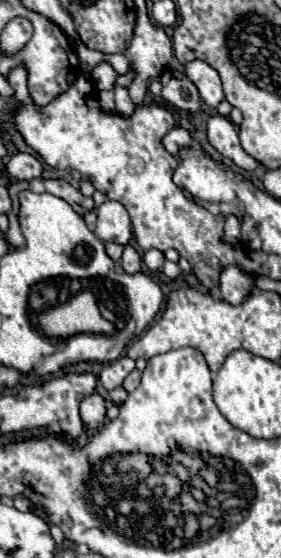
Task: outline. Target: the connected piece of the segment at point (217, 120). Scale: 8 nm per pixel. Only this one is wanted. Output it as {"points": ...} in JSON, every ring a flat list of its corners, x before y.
{"points":[[215,115,209,117,207,121,207,137,209,143,227,159,231,159,237,167,245,169,245,171,253,171,257,169,257,161,243,151,243,147,239,145,239,135,235,125,223,117,223,115]]}

